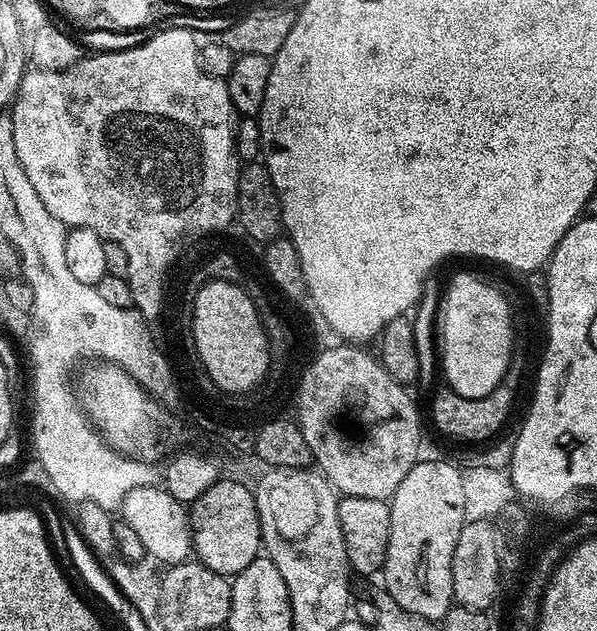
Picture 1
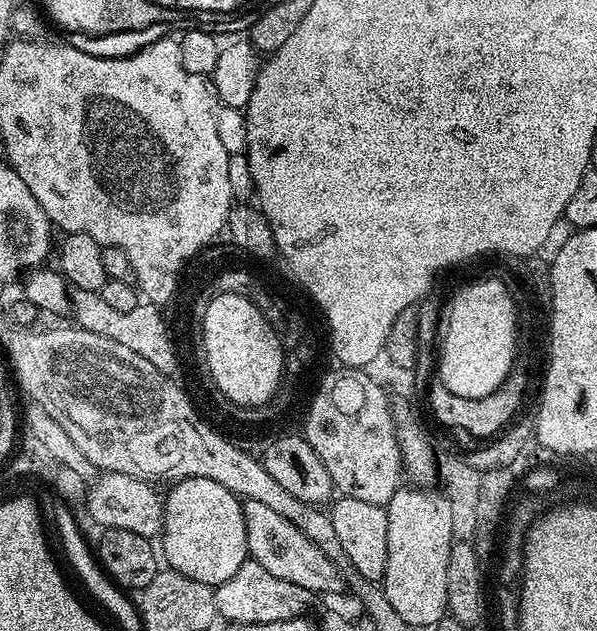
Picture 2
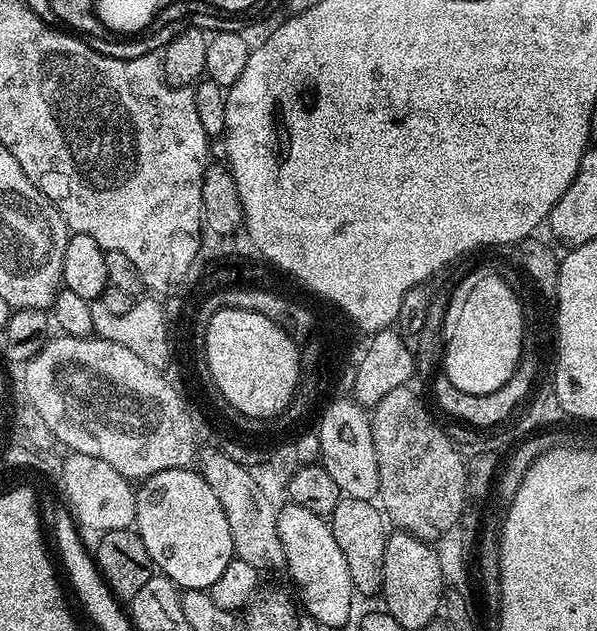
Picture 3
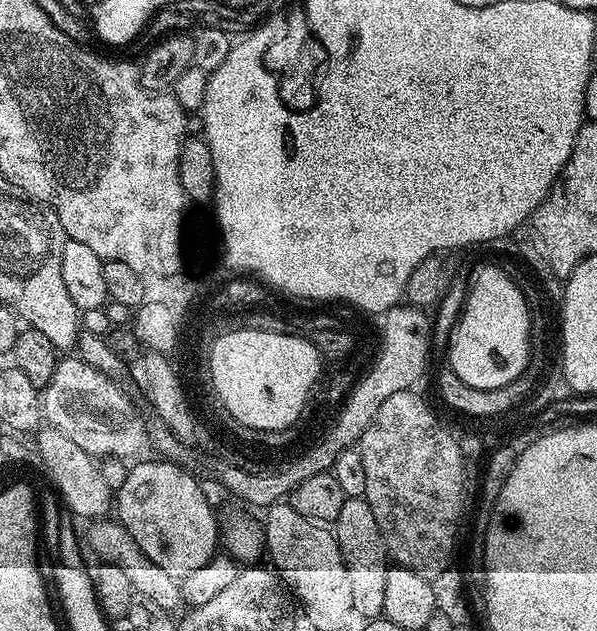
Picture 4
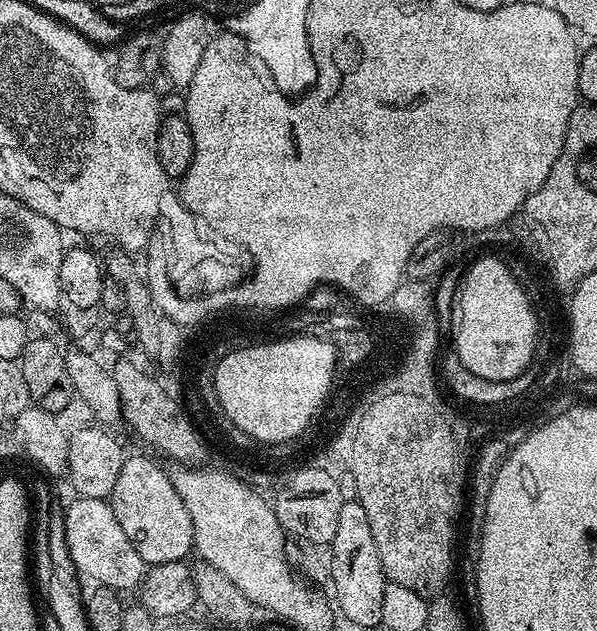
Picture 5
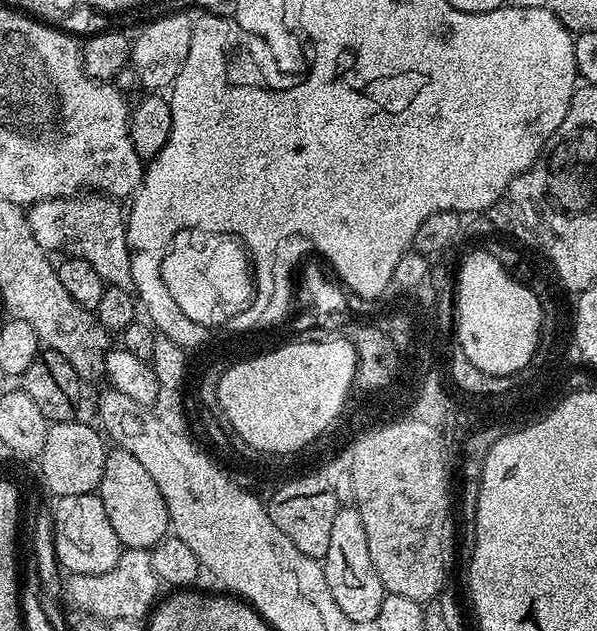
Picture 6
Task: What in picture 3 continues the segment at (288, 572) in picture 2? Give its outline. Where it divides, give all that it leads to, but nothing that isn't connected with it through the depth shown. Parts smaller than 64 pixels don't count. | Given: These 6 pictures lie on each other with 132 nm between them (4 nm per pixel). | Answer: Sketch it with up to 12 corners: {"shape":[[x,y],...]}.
{"shape":[[224,450],[199,473],[230,522],[235,559],[285,567],[277,511]]}

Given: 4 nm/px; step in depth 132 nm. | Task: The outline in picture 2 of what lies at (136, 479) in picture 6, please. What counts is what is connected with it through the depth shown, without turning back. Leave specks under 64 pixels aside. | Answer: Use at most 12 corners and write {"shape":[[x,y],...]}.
{"shape":[[210,478],[163,497],[163,563],[226,582],[249,559],[241,497]]}

